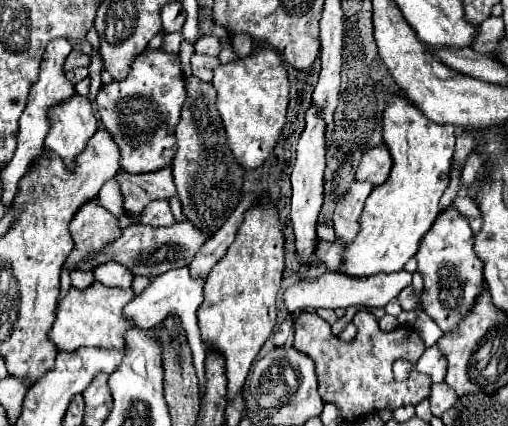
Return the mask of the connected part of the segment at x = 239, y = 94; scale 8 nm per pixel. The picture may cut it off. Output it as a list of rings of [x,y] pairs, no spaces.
[[[256,49],[252,55],[236,57],[214,69],[212,79],[218,91],[218,111],[222,115],[228,145],[244,169],[260,167],[272,153],[286,123],[290,81],[282,57],[274,49]]]

